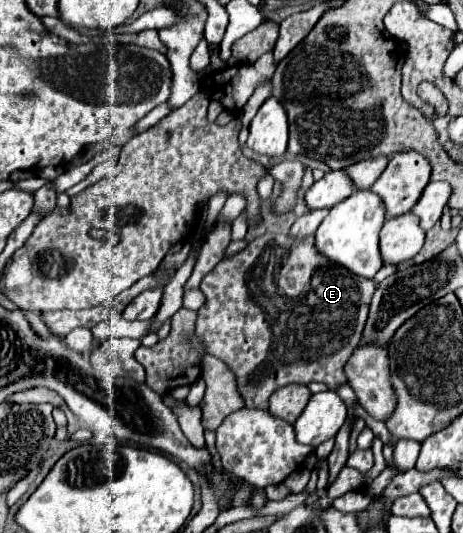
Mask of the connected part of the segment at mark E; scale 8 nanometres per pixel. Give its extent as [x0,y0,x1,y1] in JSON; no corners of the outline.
[197,233,375,411]

